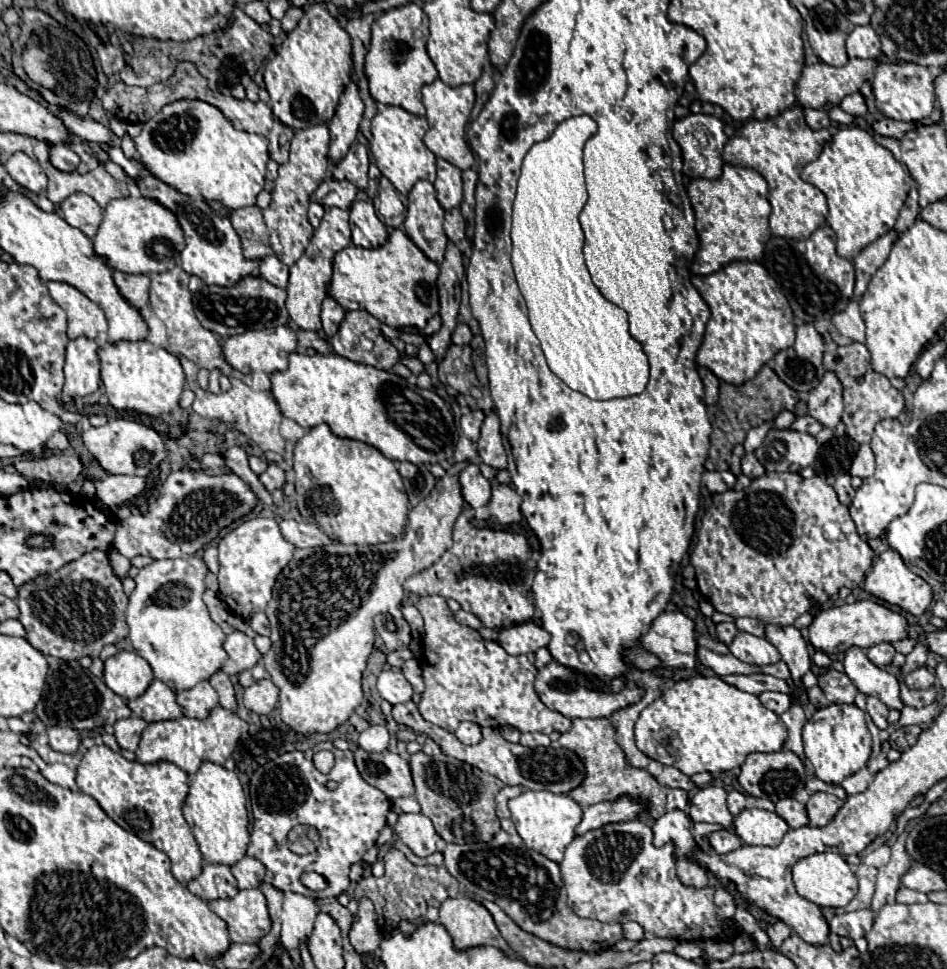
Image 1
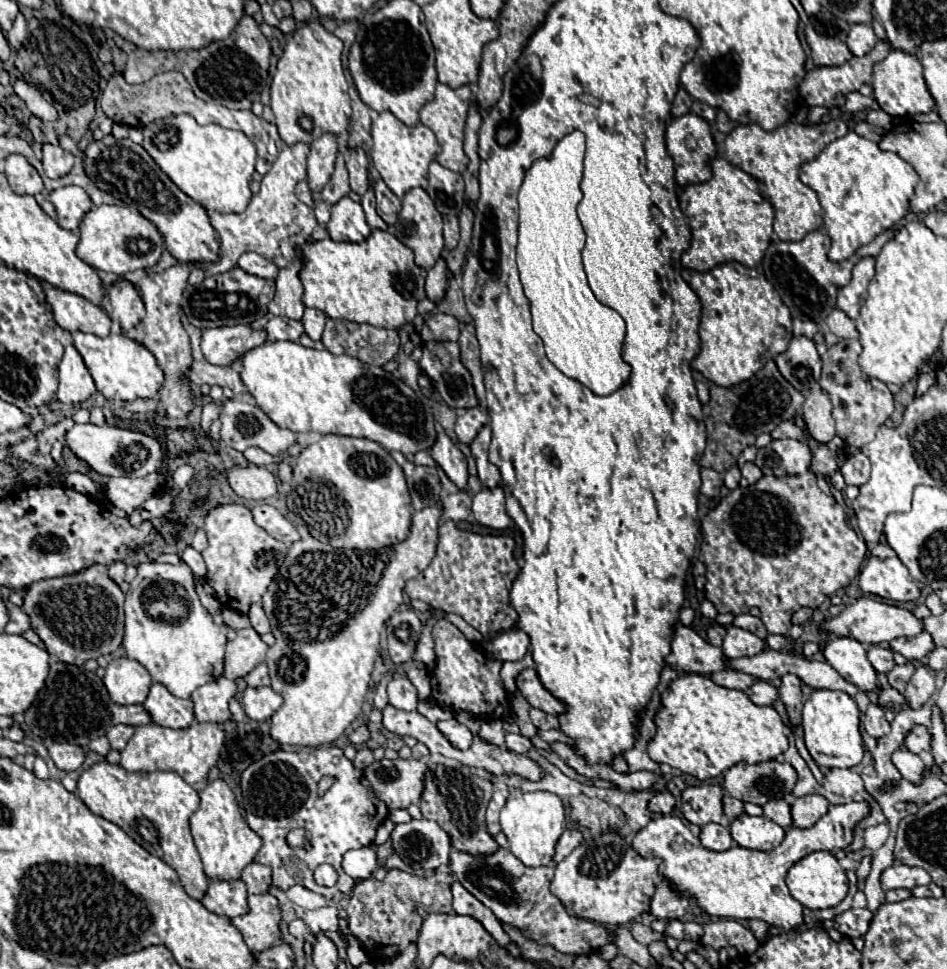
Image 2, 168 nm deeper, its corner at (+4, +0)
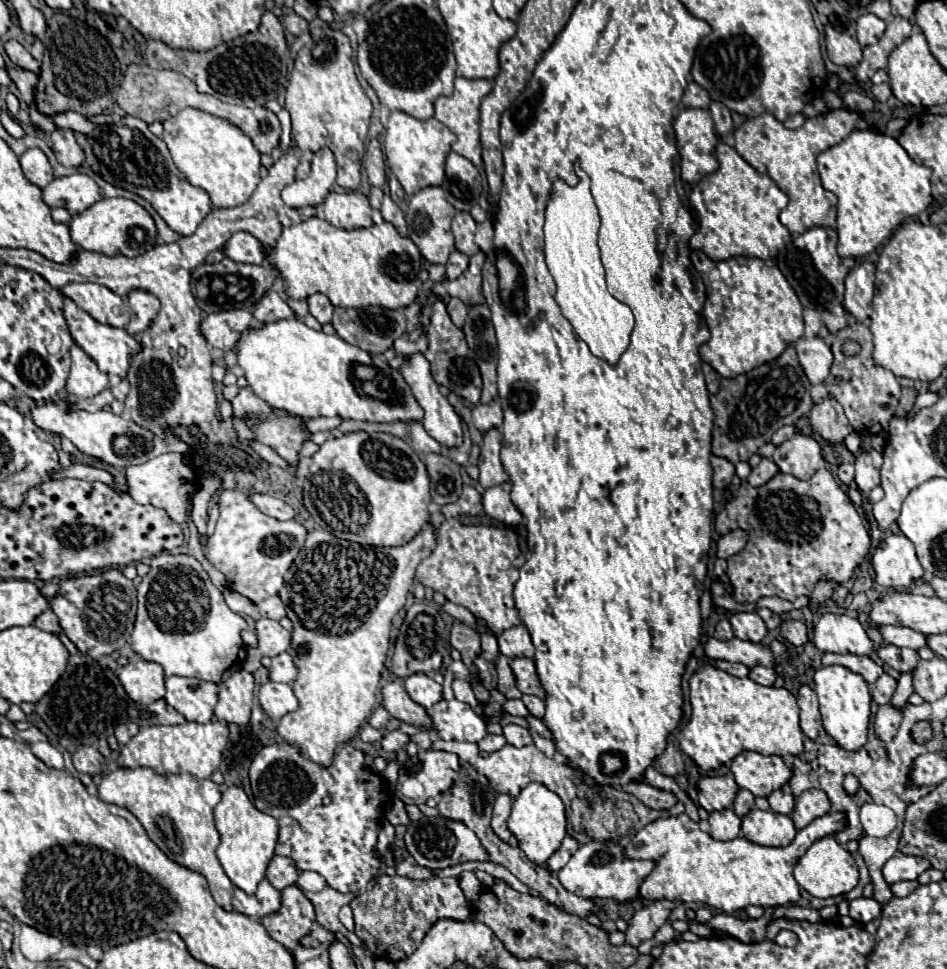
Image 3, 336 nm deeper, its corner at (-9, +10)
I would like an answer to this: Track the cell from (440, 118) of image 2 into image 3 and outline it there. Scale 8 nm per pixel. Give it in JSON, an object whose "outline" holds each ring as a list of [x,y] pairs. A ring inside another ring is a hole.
{"outline":[[[456,77],[454,79],[454,93],[450,97],[438,97],[434,103],[434,117],[444,123],[456,137],[458,141],[452,145],[452,151],[458,155],[466,157],[472,161],[476,167],[482,167],[482,149],[480,149],[480,103],[484,95],[488,95],[492,89],[492,81],[488,79],[464,79]]]}

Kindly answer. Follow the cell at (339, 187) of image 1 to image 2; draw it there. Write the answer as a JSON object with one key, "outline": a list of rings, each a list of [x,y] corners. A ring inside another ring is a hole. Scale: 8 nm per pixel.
{"outline":[[[309,21],[303,27],[303,33],[301,29],[297,29],[289,37],[285,51],[277,63],[277,73],[271,85],[271,109],[275,113],[275,125],[279,129],[281,139],[287,145],[295,145],[295,143],[309,145],[323,133],[333,133],[337,137],[339,153],[335,161],[335,171],[329,183],[319,193],[319,197],[329,205],[337,203],[341,197],[349,195],[351,191],[347,179],[345,155],[343,155],[349,139],[351,103],[347,95],[347,81],[341,65],[341,53],[343,53],[343,41],[331,35],[321,23]]]}

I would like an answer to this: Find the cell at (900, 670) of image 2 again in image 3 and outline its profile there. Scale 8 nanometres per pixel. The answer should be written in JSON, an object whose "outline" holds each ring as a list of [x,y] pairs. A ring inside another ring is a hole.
{"outline":[[[912,671],[910,673],[902,673],[900,679],[898,679],[898,689],[894,693],[894,699],[892,699],[892,705],[896,707],[904,707],[908,697],[914,693],[914,687],[912,687]]]}

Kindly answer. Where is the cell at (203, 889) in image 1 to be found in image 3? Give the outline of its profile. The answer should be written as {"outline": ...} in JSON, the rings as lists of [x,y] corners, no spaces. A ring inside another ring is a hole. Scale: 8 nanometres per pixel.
{"outline":[[[262,879],[258,883],[258,889],[254,895],[242,893],[242,889],[234,889],[234,897],[232,897],[232,907],[238,913],[244,913],[248,917],[264,917],[270,915],[274,911],[278,911],[280,907],[280,891],[274,889],[266,879]]]}

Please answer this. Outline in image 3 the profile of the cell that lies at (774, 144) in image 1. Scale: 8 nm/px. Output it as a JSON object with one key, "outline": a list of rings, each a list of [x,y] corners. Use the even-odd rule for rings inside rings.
{"outline":[[[762,113],[754,119],[748,119],[744,125],[740,125],[734,131],[734,139],[736,139],[736,151],[760,173],[766,173],[768,177],[772,177],[772,181],[790,197],[788,207],[780,213],[780,221],[790,229],[790,233],[804,233],[810,227],[836,227],[836,197],[832,193],[828,193],[822,183],[820,183],[820,175],[816,173],[816,157],[826,151],[828,147],[840,143],[850,131],[846,131],[846,127],[840,121],[832,121],[828,123],[826,115],[820,117],[812,117],[806,119],[806,123],[800,129],[786,129],[780,121],[776,121],[776,117],[772,117],[770,113]]]}

